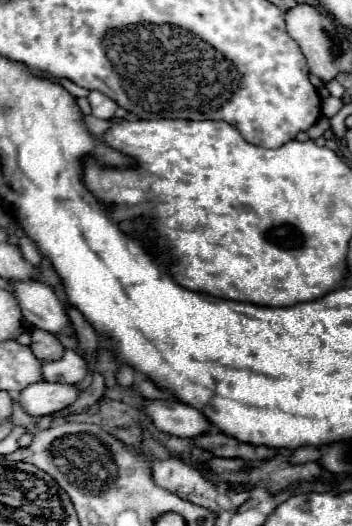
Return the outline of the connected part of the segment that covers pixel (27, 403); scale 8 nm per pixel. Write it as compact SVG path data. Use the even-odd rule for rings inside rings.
M40 381L20 391L16 395L16 401L22 407L22 411L28 413L30 417L44 417L70 407L76 401L76 397L78 397L76 385Z

